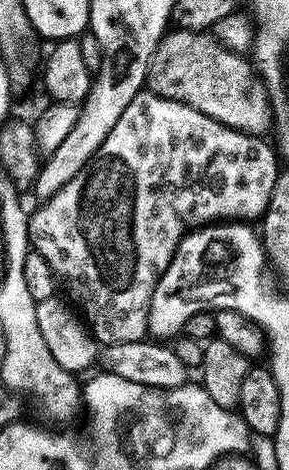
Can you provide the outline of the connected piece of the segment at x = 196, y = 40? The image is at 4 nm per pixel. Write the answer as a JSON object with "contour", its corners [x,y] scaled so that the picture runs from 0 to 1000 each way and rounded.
{"contour":[[[619,62],[533,98],[505,187],[547,206],[623,215],[841,283],[910,287],[941,264],[927,200],[907,174],[875,177],[851,128],[696,66]]]}

